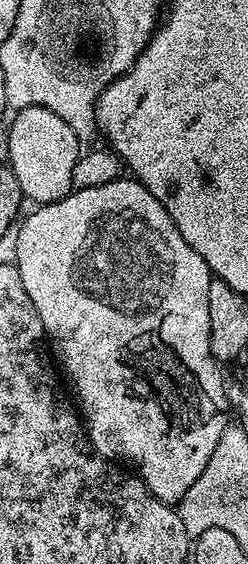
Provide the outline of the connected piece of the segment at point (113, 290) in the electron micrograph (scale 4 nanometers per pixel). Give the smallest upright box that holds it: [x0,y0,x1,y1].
[16,176,232,503]

